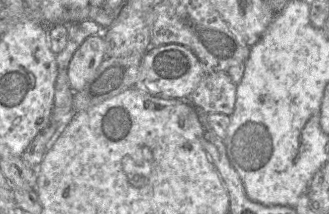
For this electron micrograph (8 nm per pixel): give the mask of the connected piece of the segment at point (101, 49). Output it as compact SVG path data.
M103 34L88 37L76 50L68 66L68 80L73 92L84 88L106 57Z

